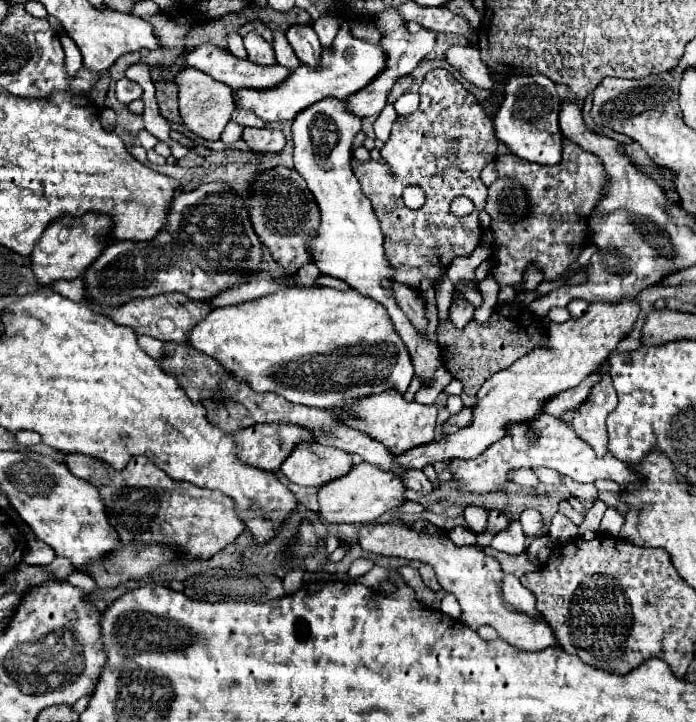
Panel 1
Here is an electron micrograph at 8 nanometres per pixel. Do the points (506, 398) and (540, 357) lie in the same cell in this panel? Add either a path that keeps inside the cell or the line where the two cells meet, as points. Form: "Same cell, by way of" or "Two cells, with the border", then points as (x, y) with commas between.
Same cell, by way of (522, 378)

